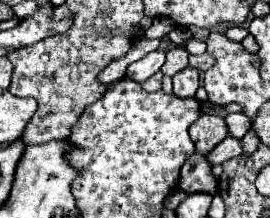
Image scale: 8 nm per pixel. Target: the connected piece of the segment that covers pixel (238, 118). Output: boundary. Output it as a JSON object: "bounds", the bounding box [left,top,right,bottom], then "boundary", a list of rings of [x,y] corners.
{"bounds":[224,113,250,139],"boundary":[[[230,113],[224,119],[228,125],[228,135],[234,139],[242,139],[246,129],[250,129],[250,119],[244,113]]]}

